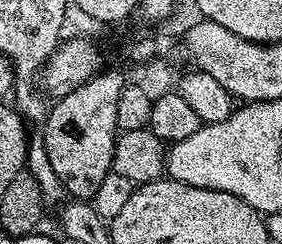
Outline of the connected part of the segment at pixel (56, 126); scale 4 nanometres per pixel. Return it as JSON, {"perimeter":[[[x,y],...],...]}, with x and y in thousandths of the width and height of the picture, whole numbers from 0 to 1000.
{"perimeter":[[[365,283],[174,443],[156,492],[163,541],[145,541],[142,561],[170,611],[170,660],[199,725],[213,725],[238,803],[330,820],[340,775],[355,775],[355,742],[390,717],[418,537],[411,414],[426,414],[436,352],[426,295]]]}

